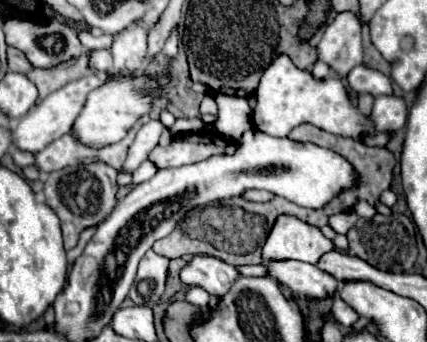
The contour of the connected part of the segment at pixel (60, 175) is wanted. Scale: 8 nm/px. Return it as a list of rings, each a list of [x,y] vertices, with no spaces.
[[[97,162],[97,164],[87,164],[87,166],[73,166],[73,168],[63,168],[57,172],[51,172],[45,180],[45,202],[53,208],[53,212],[61,220],[61,232],[65,240],[65,250],[71,250],[77,246],[79,236],[83,230],[97,226],[99,222],[107,220],[111,216],[115,204],[117,204],[117,170]]]

